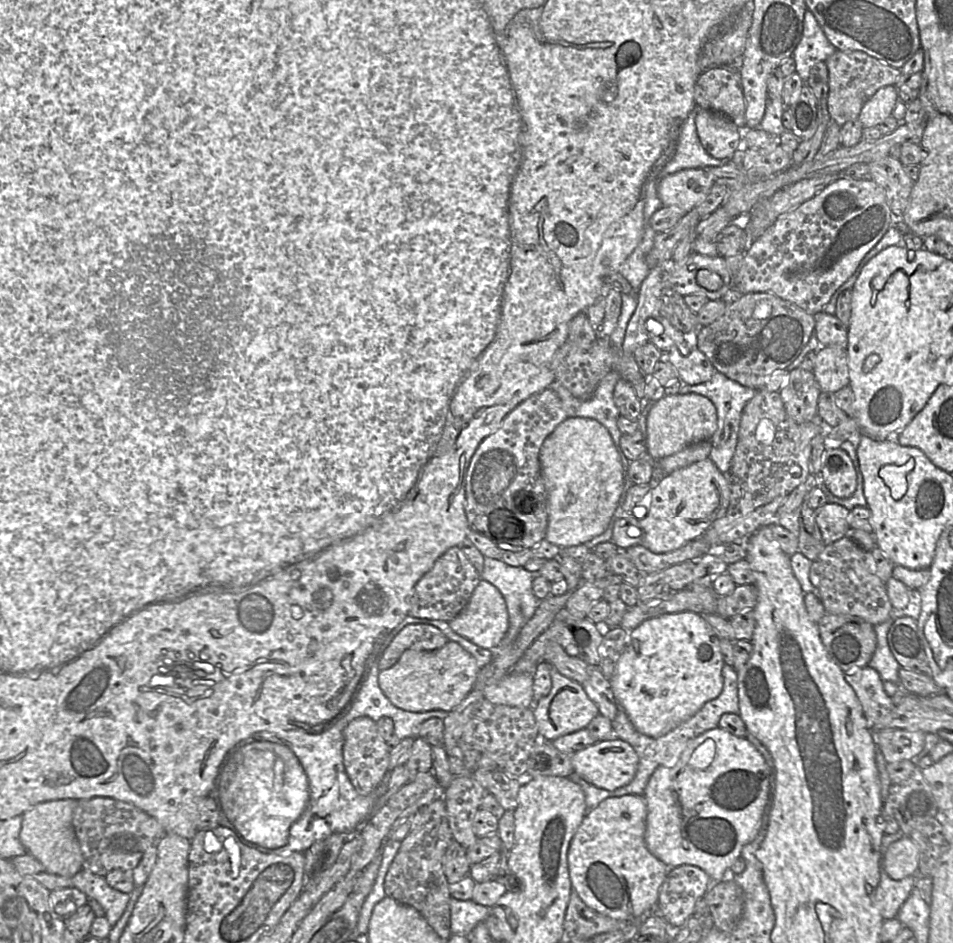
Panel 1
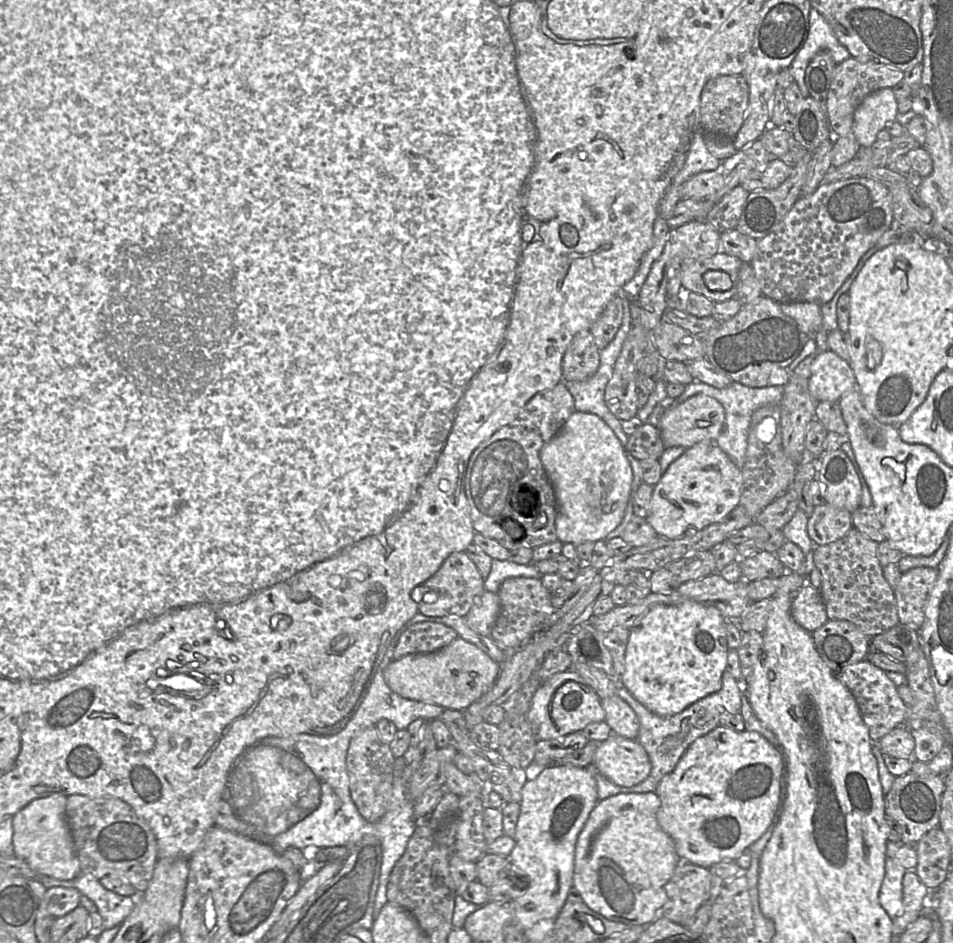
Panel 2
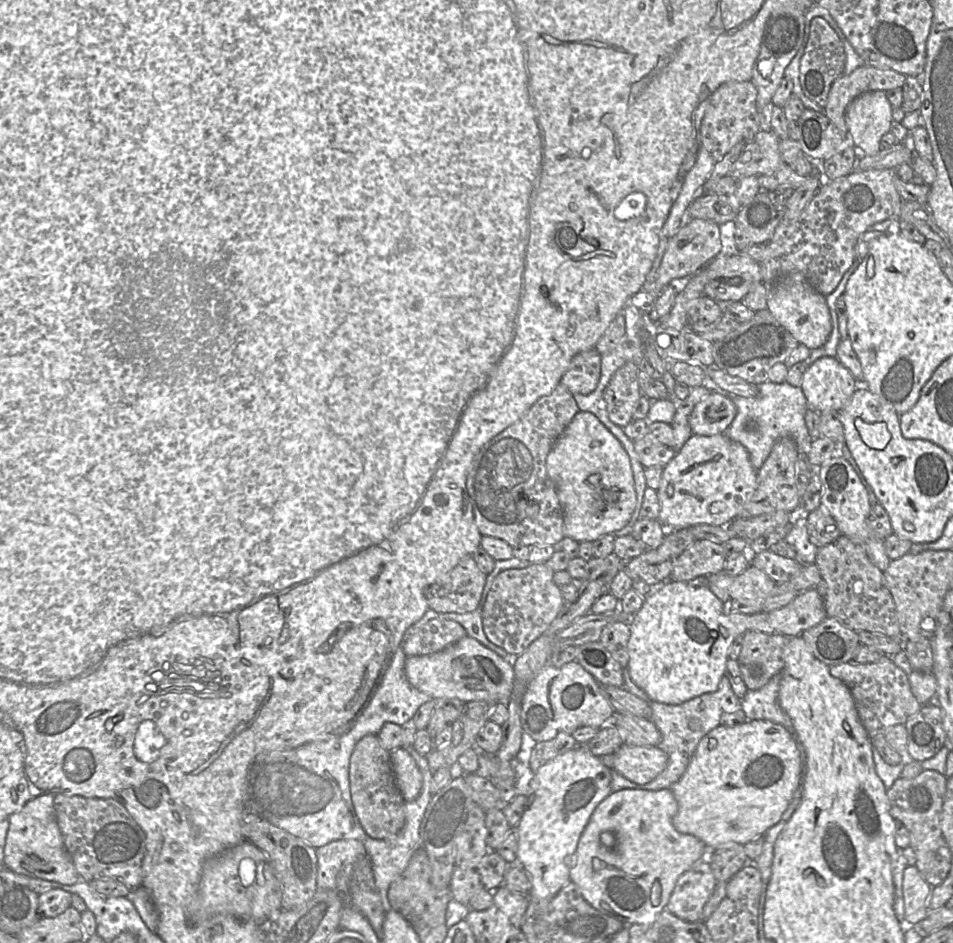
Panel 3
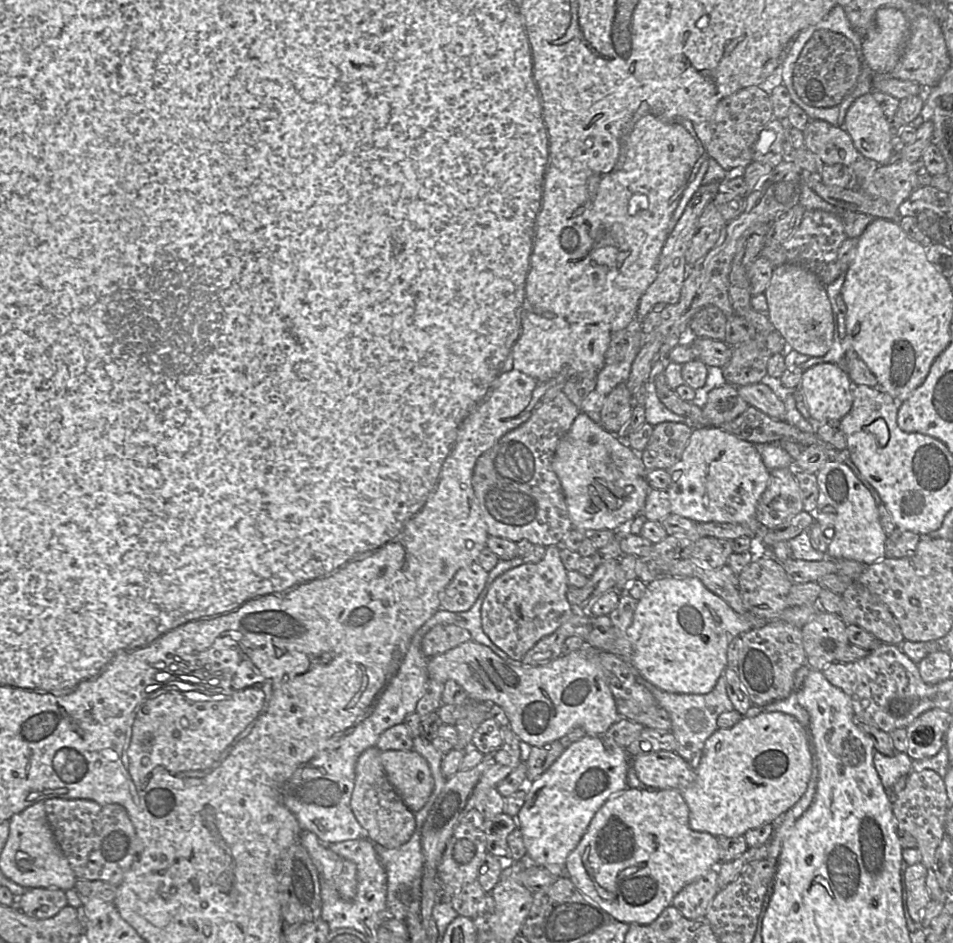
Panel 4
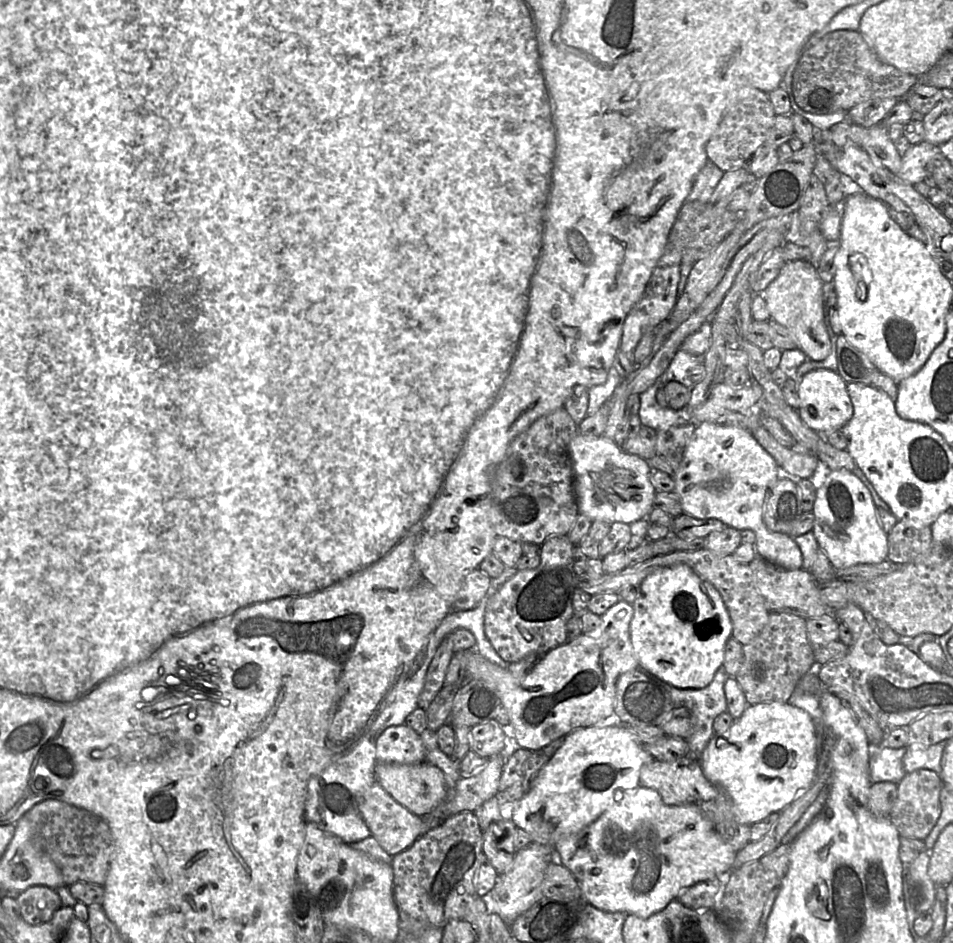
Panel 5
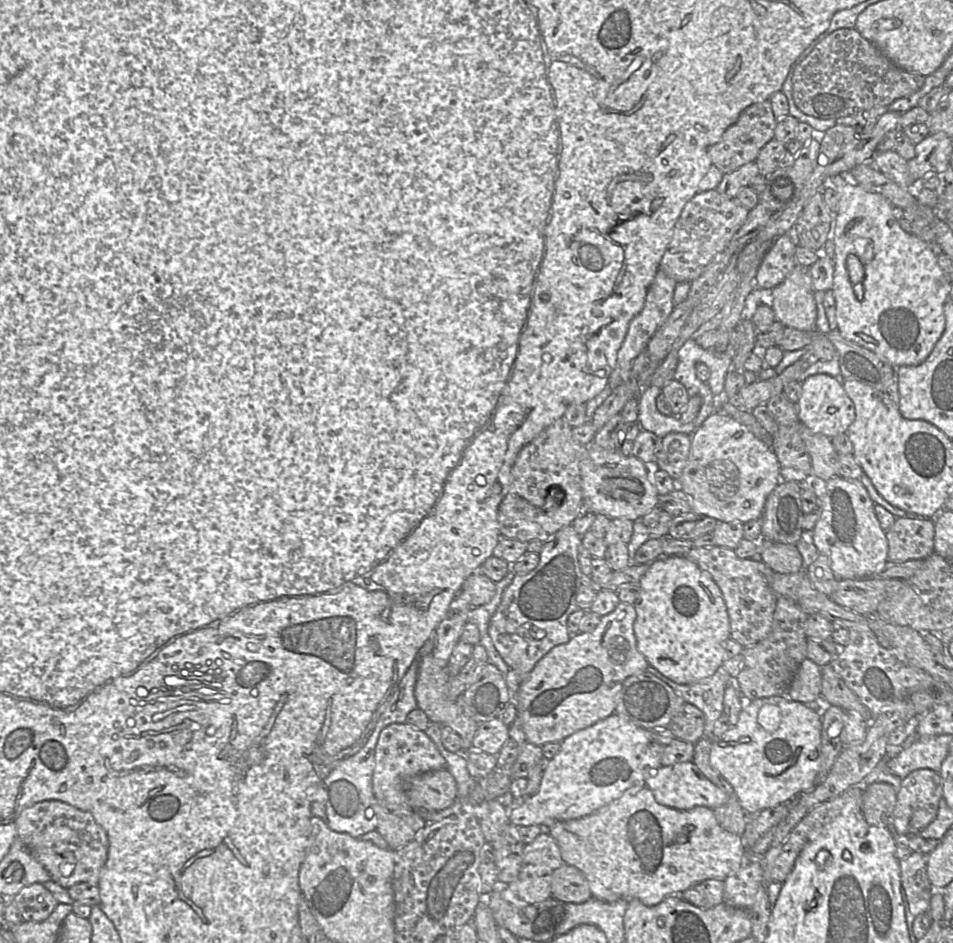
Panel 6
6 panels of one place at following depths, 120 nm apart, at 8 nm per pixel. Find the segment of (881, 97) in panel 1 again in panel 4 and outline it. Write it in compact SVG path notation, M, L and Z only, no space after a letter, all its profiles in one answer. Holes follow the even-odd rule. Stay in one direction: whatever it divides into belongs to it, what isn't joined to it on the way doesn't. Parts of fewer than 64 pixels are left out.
M872 93L859 96L846 112L843 129L850 135L856 149L866 158L876 161L879 165L887 165L892 161L892 134L888 119Z

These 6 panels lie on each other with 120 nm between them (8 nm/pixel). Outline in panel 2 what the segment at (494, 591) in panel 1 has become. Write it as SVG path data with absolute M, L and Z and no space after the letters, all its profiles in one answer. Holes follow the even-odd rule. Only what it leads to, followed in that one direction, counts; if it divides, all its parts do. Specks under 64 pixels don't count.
M485 589L464 618L473 631L484 636L490 636L499 612L500 600L498 594Z

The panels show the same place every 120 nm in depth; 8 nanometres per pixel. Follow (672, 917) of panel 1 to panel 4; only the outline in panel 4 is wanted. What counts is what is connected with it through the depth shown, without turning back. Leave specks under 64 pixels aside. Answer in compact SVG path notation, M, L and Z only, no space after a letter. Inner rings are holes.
M717 868L708 870L679 891L672 905L690 920L705 916L708 907L719 892L717 879Z

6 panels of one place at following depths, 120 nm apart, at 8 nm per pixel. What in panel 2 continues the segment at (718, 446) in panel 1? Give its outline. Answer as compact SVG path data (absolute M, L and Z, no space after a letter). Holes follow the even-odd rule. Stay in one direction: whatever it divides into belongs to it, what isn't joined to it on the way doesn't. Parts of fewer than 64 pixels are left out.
M693 381L685 386L684 392L678 398L674 399L674 404L680 404L696 394L704 394L719 401L725 409L726 420L724 429L718 436L716 444L729 456L732 462L741 469L745 463L752 414L763 406L779 406L783 392L784 386L753 388L732 382L729 386L719 389L702 382Z

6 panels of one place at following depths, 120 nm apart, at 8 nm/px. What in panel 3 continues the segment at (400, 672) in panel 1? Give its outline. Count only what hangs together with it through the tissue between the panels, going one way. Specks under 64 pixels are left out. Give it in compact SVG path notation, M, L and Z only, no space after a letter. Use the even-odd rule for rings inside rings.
M468 635L439 652L407 656L404 671L409 683L432 699L457 698L464 703L486 701L507 704L515 678L510 662Z

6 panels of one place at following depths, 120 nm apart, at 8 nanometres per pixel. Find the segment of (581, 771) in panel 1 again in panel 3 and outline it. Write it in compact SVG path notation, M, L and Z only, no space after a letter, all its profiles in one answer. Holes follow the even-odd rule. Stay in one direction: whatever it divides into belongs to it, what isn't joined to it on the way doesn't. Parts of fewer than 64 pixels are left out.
M623 744L614 752L613 767L636 784L653 781L666 768L668 755L657 746Z

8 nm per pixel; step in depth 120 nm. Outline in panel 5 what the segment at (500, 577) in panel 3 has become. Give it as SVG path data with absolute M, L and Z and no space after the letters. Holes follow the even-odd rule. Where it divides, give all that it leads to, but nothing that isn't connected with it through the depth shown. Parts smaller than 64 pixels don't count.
M567 535L554 536L540 545L540 563L534 569L519 570L507 580L487 604L485 634L497 654L508 663L515 663L531 653L547 653L566 643L566 625L574 615L572 599L577 588L577 574L573 570L572 554L576 546Z

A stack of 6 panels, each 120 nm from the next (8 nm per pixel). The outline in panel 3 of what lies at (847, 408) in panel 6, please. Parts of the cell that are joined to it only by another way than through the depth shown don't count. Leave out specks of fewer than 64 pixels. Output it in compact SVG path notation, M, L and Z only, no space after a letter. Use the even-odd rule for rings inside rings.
M824 356L807 368L800 387L810 408L818 413L836 413L852 397L856 379L837 357Z

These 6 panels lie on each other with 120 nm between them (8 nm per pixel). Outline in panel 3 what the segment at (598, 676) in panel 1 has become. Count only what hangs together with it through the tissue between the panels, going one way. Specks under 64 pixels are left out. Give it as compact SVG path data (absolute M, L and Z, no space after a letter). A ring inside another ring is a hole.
M614 713L612 724L628 746L658 746L661 742L662 735L650 719Z

